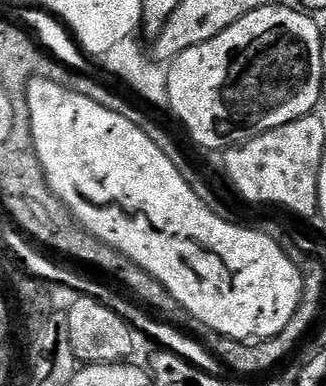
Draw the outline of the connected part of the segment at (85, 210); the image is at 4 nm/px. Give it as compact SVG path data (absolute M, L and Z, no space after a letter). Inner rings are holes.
M34 77L26 84L23 105L29 111L33 151L55 196L92 237L115 247L159 279L182 309L199 319L210 333L252 343L279 335L291 323L291 315L295 315L305 295L305 279L296 263L260 228L244 229L225 217L217 217L214 206L195 195L178 167L131 119L123 119L123 115L95 103L95 99L87 99L87 95L79 95L47 77Z

